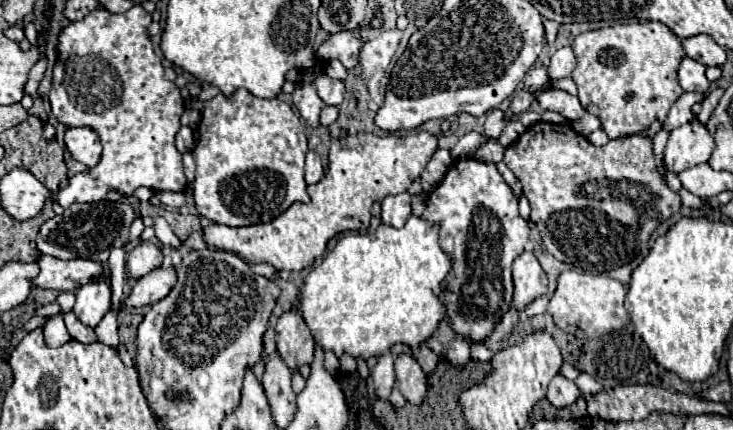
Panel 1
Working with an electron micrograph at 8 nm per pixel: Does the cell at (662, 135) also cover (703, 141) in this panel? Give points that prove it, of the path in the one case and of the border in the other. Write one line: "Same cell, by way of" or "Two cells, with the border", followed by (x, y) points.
Two cells, with the border (666, 167), (666, 165), (664, 164), (664, 152), (665, 146), (667, 146), (667, 142), (669, 141), (670, 131)

